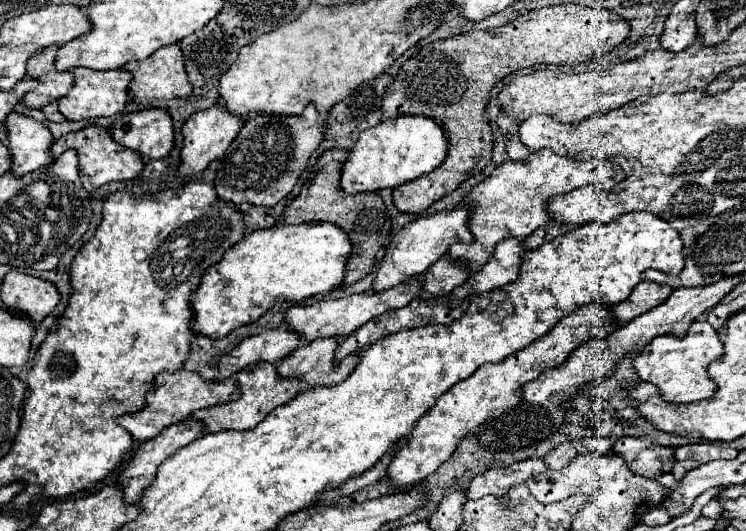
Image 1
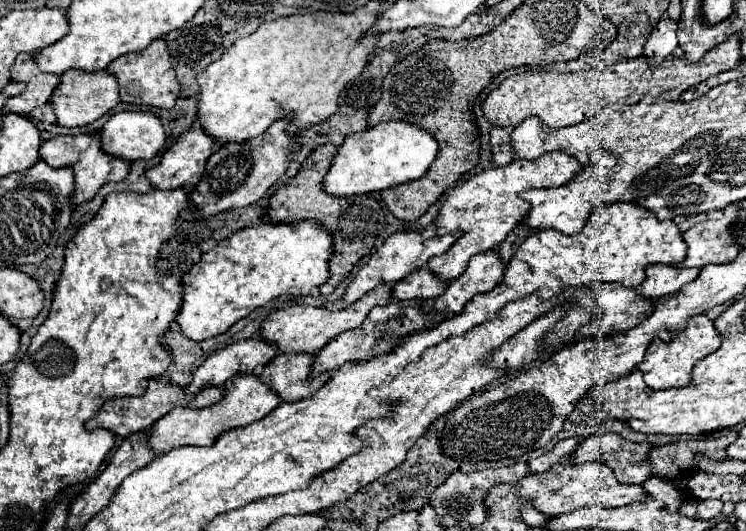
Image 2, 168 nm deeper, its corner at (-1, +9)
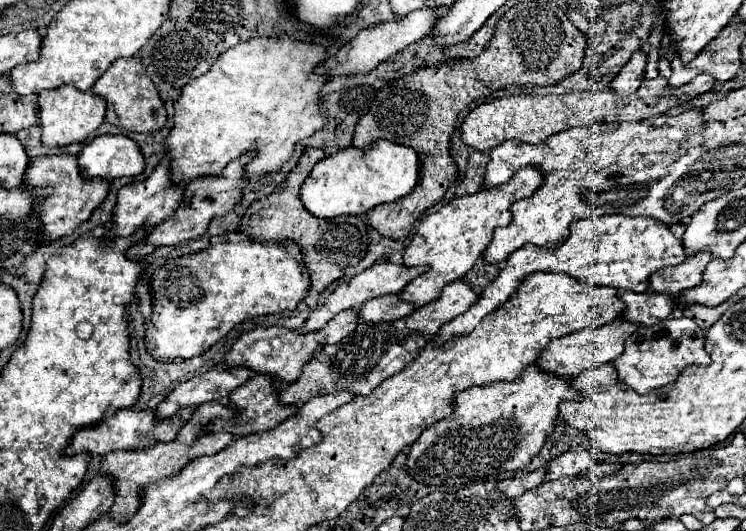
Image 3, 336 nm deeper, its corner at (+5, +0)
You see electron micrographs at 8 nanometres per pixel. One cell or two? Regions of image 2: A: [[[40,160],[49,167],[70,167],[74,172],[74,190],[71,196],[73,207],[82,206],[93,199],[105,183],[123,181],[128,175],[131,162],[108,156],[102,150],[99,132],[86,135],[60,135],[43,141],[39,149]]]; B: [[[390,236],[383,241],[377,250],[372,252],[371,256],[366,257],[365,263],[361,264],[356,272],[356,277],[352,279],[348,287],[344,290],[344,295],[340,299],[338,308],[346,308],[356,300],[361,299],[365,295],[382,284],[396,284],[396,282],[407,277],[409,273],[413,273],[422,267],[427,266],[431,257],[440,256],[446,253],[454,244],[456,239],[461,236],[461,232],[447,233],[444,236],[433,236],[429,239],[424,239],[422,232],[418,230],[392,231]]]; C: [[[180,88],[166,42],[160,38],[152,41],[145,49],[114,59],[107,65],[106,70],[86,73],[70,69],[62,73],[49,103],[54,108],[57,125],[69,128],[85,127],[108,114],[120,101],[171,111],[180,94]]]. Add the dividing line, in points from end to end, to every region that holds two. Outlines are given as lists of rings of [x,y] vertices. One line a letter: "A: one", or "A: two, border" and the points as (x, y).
A: one
B: one
C: two, border (104, 70), (116, 79), (118, 94), (121, 100)

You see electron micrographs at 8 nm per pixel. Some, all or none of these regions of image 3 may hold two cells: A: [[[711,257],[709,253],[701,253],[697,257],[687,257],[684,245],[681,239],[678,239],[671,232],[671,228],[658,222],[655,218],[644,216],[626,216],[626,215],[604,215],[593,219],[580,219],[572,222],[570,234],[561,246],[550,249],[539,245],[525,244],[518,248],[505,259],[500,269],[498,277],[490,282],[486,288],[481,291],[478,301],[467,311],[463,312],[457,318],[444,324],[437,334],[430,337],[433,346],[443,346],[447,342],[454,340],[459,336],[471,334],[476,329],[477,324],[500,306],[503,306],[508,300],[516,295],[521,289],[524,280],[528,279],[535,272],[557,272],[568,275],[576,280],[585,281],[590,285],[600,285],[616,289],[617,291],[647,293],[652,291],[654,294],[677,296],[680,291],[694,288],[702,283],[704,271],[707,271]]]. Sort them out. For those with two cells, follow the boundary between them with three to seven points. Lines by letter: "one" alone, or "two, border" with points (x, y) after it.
A: two, border (687, 257), (677, 265), (658, 269), (648, 279), (647, 286), (649, 290)

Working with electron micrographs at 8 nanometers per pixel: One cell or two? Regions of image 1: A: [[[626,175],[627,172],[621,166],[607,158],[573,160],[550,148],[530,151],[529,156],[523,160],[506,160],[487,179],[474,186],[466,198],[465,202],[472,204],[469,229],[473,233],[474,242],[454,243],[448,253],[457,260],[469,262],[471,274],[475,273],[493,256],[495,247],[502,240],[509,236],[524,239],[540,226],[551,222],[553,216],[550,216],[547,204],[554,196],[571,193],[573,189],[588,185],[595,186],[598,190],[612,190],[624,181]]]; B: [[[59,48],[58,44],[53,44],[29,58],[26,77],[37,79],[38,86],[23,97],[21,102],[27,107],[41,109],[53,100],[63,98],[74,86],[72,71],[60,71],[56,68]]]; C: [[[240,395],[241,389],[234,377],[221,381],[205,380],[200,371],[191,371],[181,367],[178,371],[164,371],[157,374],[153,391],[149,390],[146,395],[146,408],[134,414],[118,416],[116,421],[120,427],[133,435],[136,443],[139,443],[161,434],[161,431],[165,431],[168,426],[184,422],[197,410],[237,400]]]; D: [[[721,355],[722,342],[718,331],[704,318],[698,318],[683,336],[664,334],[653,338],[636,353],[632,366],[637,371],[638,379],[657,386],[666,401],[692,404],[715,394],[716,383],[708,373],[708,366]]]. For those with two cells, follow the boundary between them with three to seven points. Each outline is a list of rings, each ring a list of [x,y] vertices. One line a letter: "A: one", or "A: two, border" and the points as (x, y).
A: one
B: one
C: one
D: one

